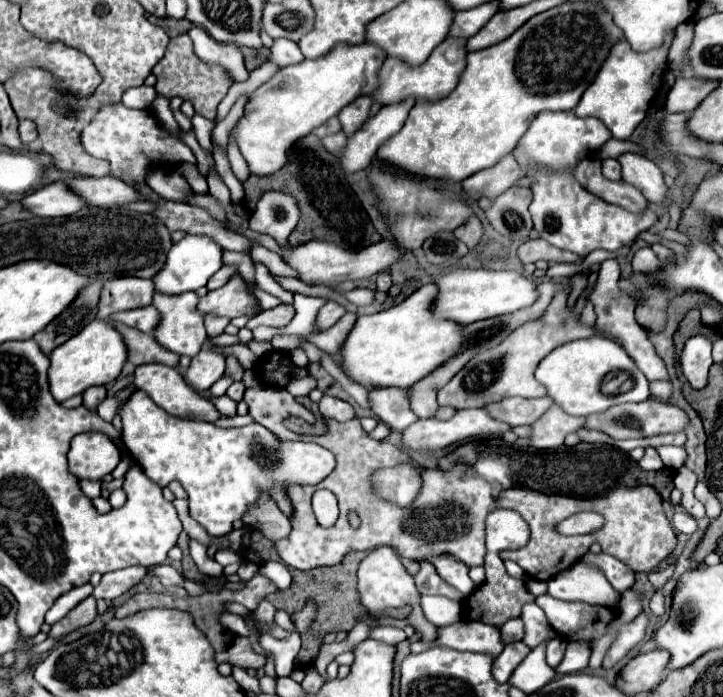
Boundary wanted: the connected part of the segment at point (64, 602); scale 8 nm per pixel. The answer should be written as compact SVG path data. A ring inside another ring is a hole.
M84 584L84 586L72 588L70 592L62 594L62 596L54 602L54 606L48 610L48 614L46 614L46 622L48 622L48 624L58 622L64 614L68 614L74 606L78 606L84 598L88 598L88 596L92 594L92 590L94 590L94 588L92 588L90 584Z

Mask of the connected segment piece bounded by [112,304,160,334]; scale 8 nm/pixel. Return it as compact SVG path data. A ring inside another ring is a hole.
M152 304L148 308L116 312L116 314L112 314L112 318L126 326L134 326L146 334L152 334L156 330L156 324L160 324L160 312Z

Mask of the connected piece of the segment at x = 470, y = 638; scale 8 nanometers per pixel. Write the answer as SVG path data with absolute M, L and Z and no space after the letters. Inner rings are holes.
M468 620L440 628L438 638L432 644L420 640L412 642L410 652L422 652L430 646L448 646L460 652L480 652L492 658L500 656L500 652L504 650L504 642L498 628L492 628L482 622L468 622Z

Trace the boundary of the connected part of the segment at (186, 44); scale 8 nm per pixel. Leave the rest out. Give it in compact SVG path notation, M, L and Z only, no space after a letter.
M186 34L170 40L164 58L152 68L152 74L156 76L154 90L158 96L164 96L168 100L172 100L176 96L182 100L188 100L188 102L192 102L196 114L200 114L208 120L216 118L216 108L218 108L220 100L226 96L228 88L234 84L232 76L224 68L220 68L218 64L204 64L194 54L194 44Z

